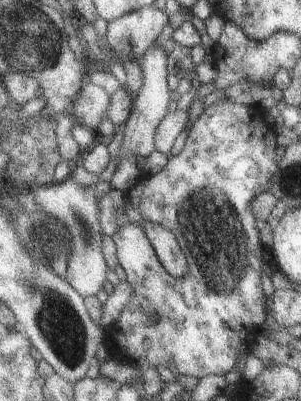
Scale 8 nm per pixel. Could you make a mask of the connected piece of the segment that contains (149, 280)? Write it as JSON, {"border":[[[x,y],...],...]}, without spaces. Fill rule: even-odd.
{"border":[[[223,95],[218,101],[211,106],[208,106],[202,114],[196,119],[186,138],[186,143],[181,149],[180,153],[174,156],[169,156],[168,163],[155,175],[143,175],[139,177],[138,182],[125,193],[125,209],[128,217],[128,222],[125,223],[113,235],[113,240],[117,245],[118,257],[121,267],[125,270],[126,281],[130,283],[134,289],[130,300],[124,305],[117,322],[111,327],[105,328],[105,338],[103,344],[108,348],[114,359],[120,362],[132,363],[138,367],[138,362],[146,360],[146,367],[148,364],[158,367],[158,365],[168,368],[176,374],[192,375],[197,379],[202,379],[206,375],[226,375],[228,371],[233,370],[232,367],[236,365],[236,355],[238,355],[238,347],[242,343],[252,345],[260,338],[260,327],[266,323],[266,309],[264,309],[264,301],[266,301],[266,293],[262,287],[262,253],[267,249],[262,243],[262,237],[258,234],[261,226],[260,222],[255,216],[252,204],[257,197],[264,192],[270,192],[272,187],[272,178],[274,174],[279,171],[279,161],[281,157],[276,155],[276,134],[274,129],[263,118],[264,106],[262,104],[242,104],[230,101],[226,95]],[[151,221],[163,225],[176,235],[180,242],[181,248],[187,257],[190,271],[186,277],[176,279],[170,275],[162,262],[157,256],[156,250],[153,248],[150,239],[146,235],[144,228],[141,226],[142,222]],[[155,312],[157,319],[151,318],[149,314]]]}

